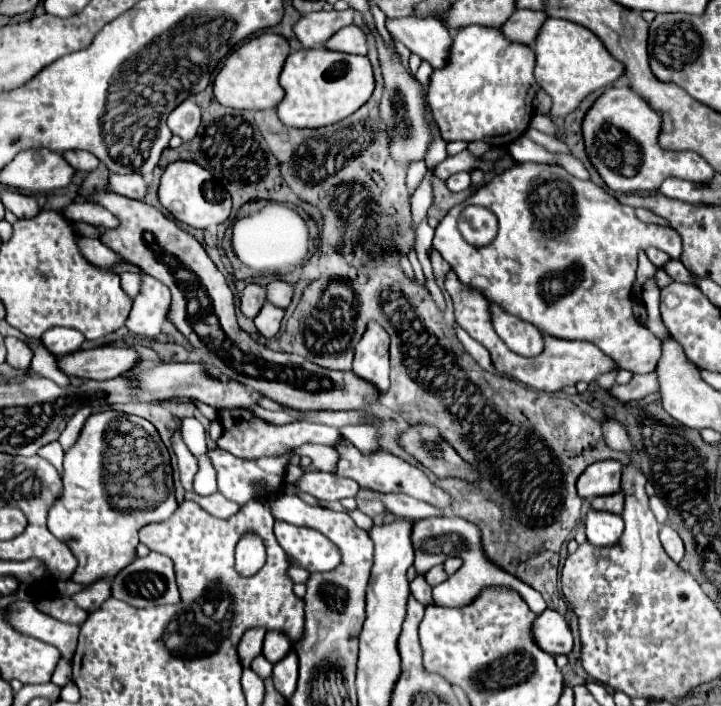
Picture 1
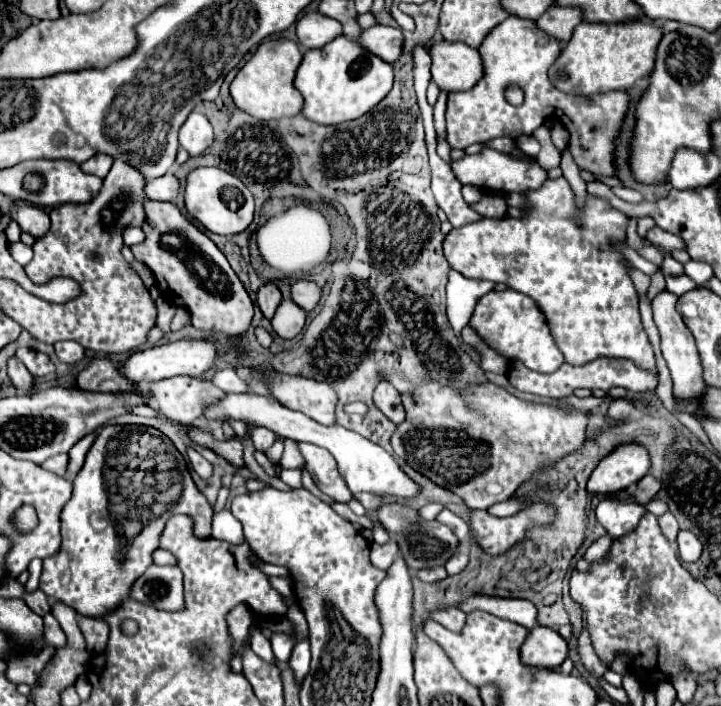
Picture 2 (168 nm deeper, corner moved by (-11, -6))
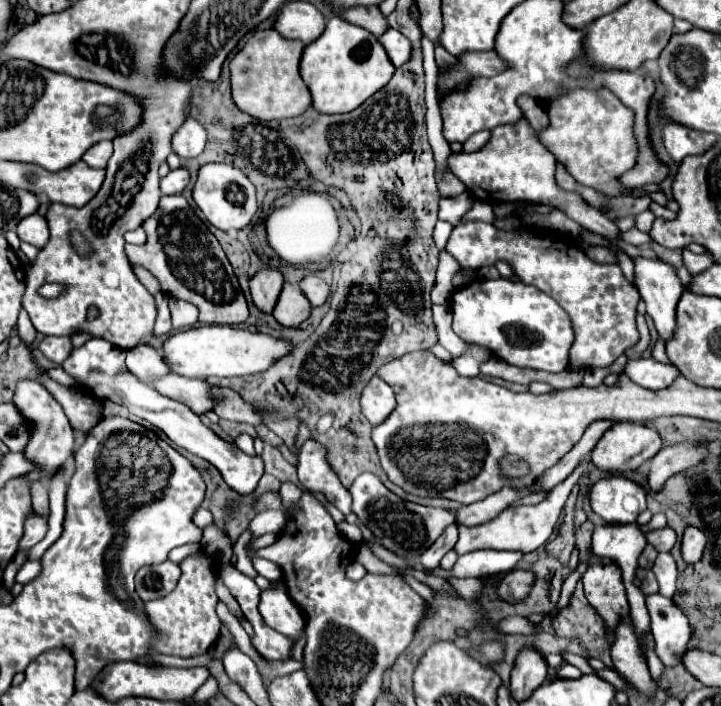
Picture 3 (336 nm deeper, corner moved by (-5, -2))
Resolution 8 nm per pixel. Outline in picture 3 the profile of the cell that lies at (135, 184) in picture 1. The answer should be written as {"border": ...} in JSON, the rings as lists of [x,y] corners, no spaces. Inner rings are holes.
{"border":[[[181,167],[181,169],[175,169],[175,171],[169,171],[169,175],[161,177],[161,193],[163,195],[177,195],[181,193],[189,183],[189,173]]]}

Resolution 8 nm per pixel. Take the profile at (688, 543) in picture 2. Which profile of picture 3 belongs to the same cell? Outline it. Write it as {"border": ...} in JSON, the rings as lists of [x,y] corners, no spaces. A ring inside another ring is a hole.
{"border":[[[687,527],[681,539],[681,555],[687,563],[695,563],[701,559],[705,549],[705,535],[697,527]]]}

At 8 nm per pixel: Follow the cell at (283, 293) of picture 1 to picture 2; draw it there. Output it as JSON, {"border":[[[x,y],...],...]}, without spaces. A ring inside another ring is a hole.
{"border":[[[297,281],[291,287],[291,297],[295,299],[295,303],[299,303],[299,307],[303,307],[305,311],[313,311],[317,307],[317,303],[321,301],[321,287],[313,281]]]}

